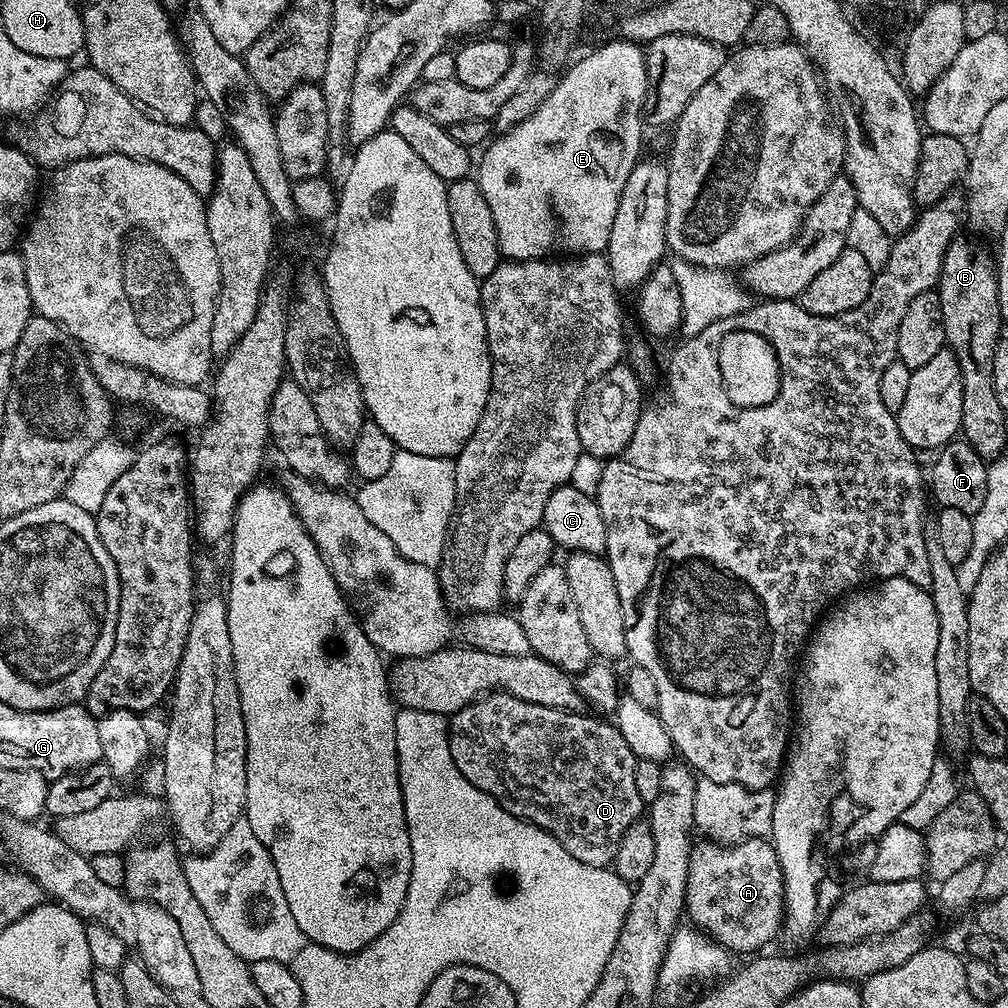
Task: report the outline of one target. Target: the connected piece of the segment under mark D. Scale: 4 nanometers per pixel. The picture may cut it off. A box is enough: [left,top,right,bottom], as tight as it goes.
[448,690,646,868]

